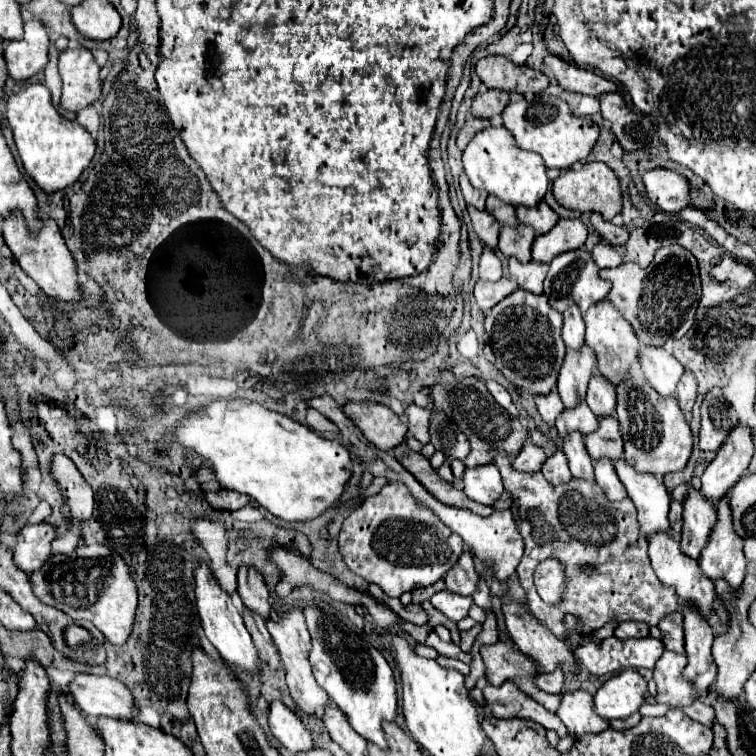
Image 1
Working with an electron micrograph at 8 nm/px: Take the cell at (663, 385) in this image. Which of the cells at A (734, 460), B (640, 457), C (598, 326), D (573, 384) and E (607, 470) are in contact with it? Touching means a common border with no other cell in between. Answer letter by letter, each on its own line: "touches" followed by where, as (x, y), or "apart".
A: apart
B: touches (654, 387)
C: touches (638, 359)
D: apart
E: apart

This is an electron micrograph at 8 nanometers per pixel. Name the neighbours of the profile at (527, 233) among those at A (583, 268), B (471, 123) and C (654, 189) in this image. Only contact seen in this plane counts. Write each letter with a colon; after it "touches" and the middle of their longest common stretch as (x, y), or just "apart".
A: apart
B: apart
C: apart

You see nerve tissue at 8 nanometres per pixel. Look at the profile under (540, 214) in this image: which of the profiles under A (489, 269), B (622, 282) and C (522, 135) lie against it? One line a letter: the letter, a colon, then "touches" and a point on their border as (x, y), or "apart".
A: apart
B: apart
C: apart

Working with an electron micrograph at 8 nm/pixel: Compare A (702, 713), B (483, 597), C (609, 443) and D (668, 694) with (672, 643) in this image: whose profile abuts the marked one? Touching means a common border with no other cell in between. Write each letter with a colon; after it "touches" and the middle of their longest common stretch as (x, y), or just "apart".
A: apart
B: apart
C: apart
D: touches (674, 651)

